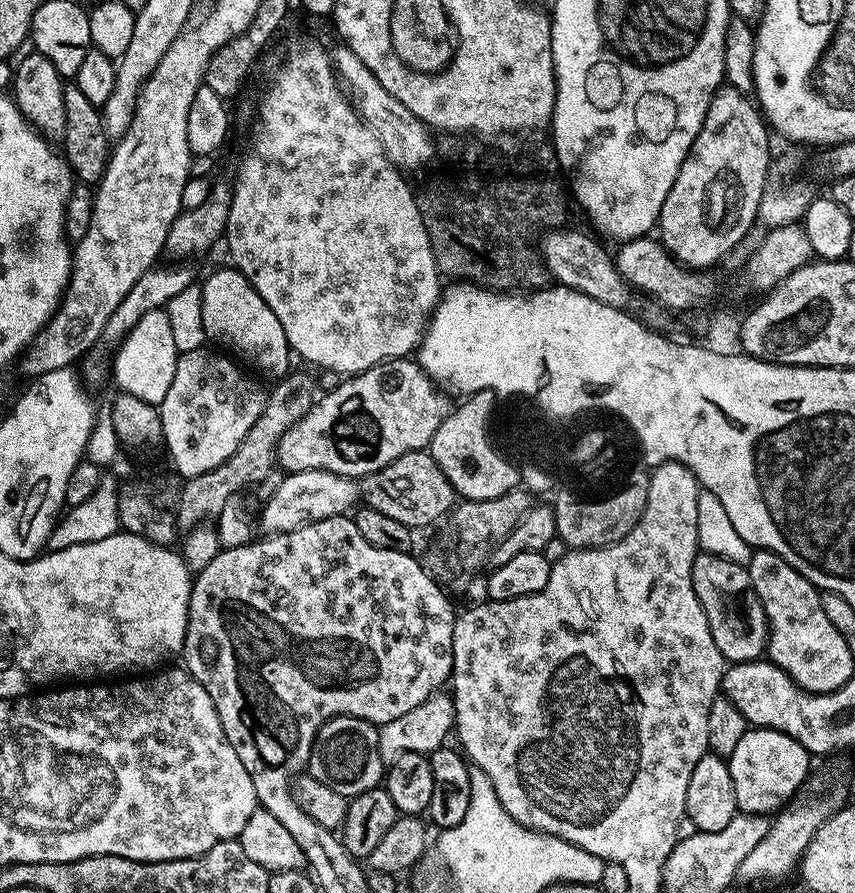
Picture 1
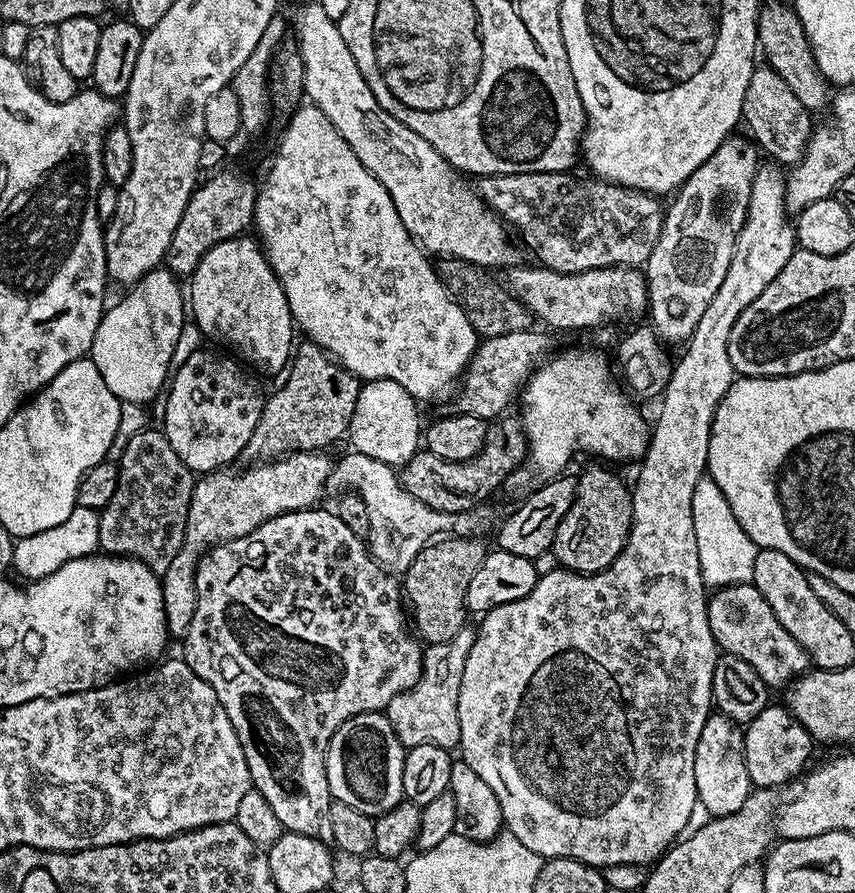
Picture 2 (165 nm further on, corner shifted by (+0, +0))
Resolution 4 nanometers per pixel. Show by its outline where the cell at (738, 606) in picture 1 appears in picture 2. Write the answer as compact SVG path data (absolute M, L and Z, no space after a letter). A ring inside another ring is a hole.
M730 584L713 591L708 597L708 621L710 630L716 639L716 647L721 653L742 658L750 662L758 673L758 678L767 684L769 689L780 690L792 683L798 676L809 671L810 661L806 650L790 638L786 626L774 618L770 602L762 598L755 584Z

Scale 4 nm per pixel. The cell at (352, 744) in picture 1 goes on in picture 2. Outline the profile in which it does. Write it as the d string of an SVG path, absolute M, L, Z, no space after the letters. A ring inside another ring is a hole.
M383 711L363 712L350 718L336 729L328 747L326 774L332 799L346 802L346 806L354 806L354 810L362 810L362 814L373 818L394 810L394 806L404 799L402 766L405 751Z

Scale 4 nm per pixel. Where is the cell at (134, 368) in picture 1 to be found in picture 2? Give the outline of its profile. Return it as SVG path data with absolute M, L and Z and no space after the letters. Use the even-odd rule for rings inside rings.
M167 267L153 268L100 318L90 358L98 366L98 374L102 374L106 386L123 403L148 406L159 392L161 395L165 391L170 358L186 322L186 296L176 284L179 284L177 277Z

